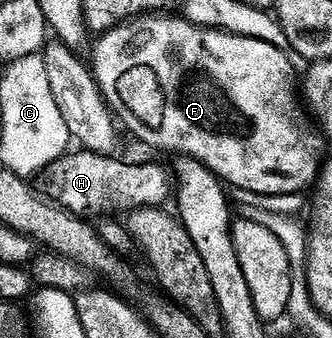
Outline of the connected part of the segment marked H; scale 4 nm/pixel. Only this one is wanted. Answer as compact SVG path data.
M77 150L78 152L71 151L69 154L62 157L61 160L57 160L54 164L51 164L44 173L44 179L46 179L46 189L44 189L45 195L49 197L53 203L58 207L66 209L67 212L73 212L75 216L82 218L87 214L85 212L106 212L102 214L110 214L114 207L119 204L120 207L126 208L125 210L133 210L136 208L162 208L165 205L165 200L172 196L172 172L169 167L165 168L162 164L121 164L118 158L111 158L108 156L98 156L94 152L87 152L85 150Z

